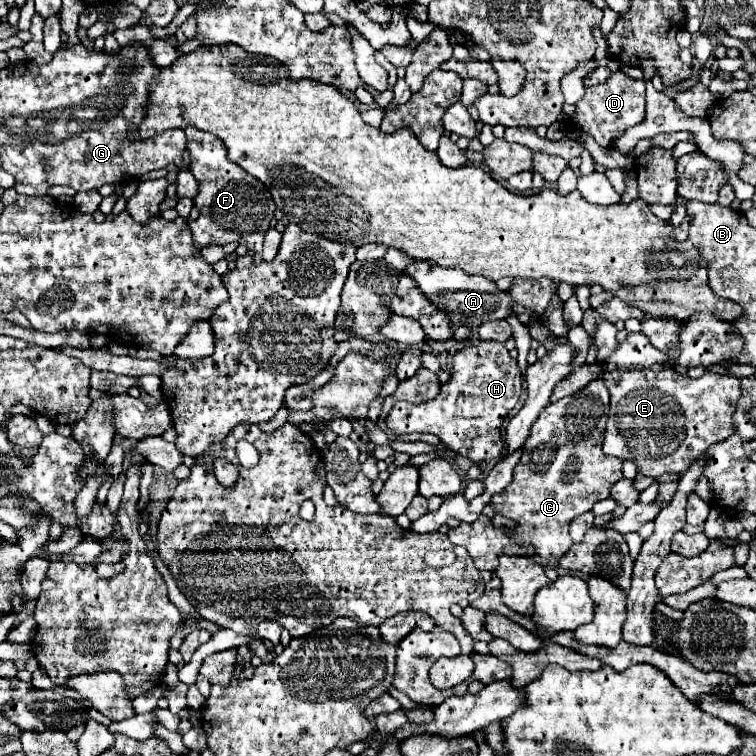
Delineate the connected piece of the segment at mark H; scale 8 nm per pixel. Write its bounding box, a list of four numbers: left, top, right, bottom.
[387,342,523,462]

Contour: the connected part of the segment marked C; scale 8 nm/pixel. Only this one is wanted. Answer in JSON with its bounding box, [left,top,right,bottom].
[491,380,623,562]

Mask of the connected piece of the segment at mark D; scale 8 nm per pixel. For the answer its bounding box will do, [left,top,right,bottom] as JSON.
[569,70,645,148]

